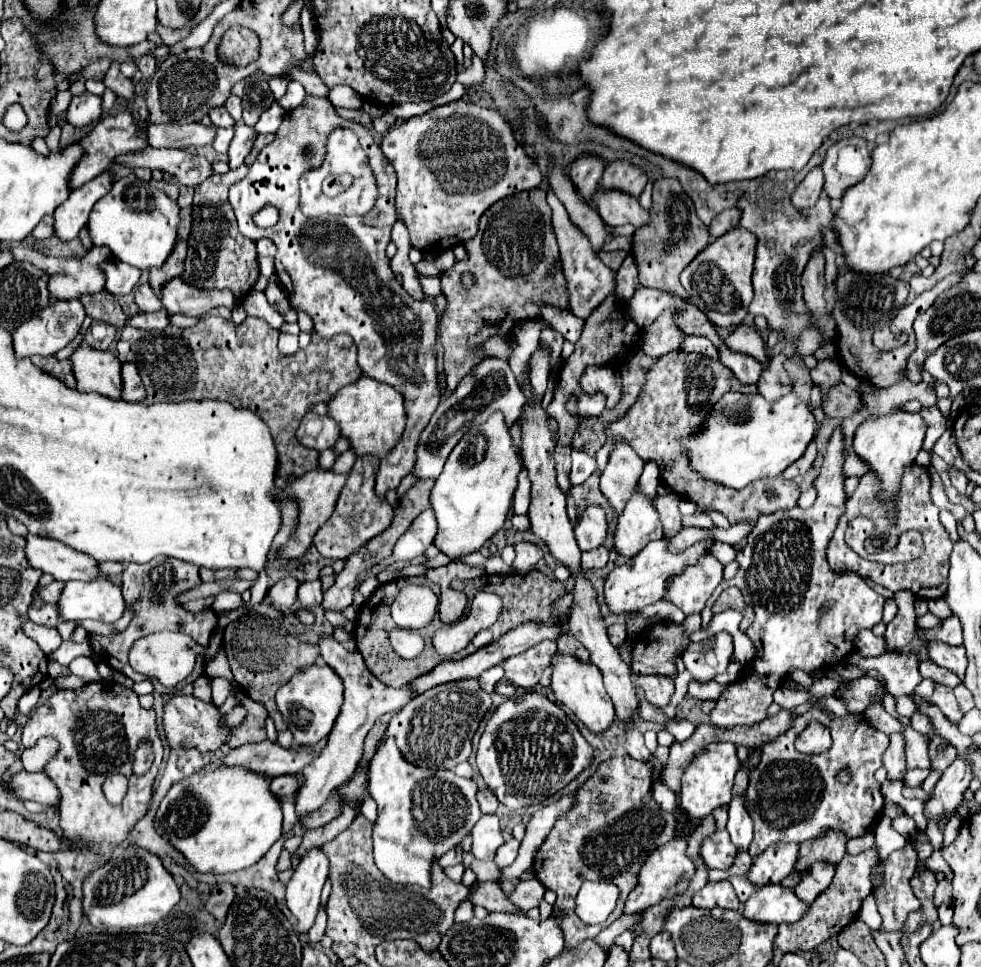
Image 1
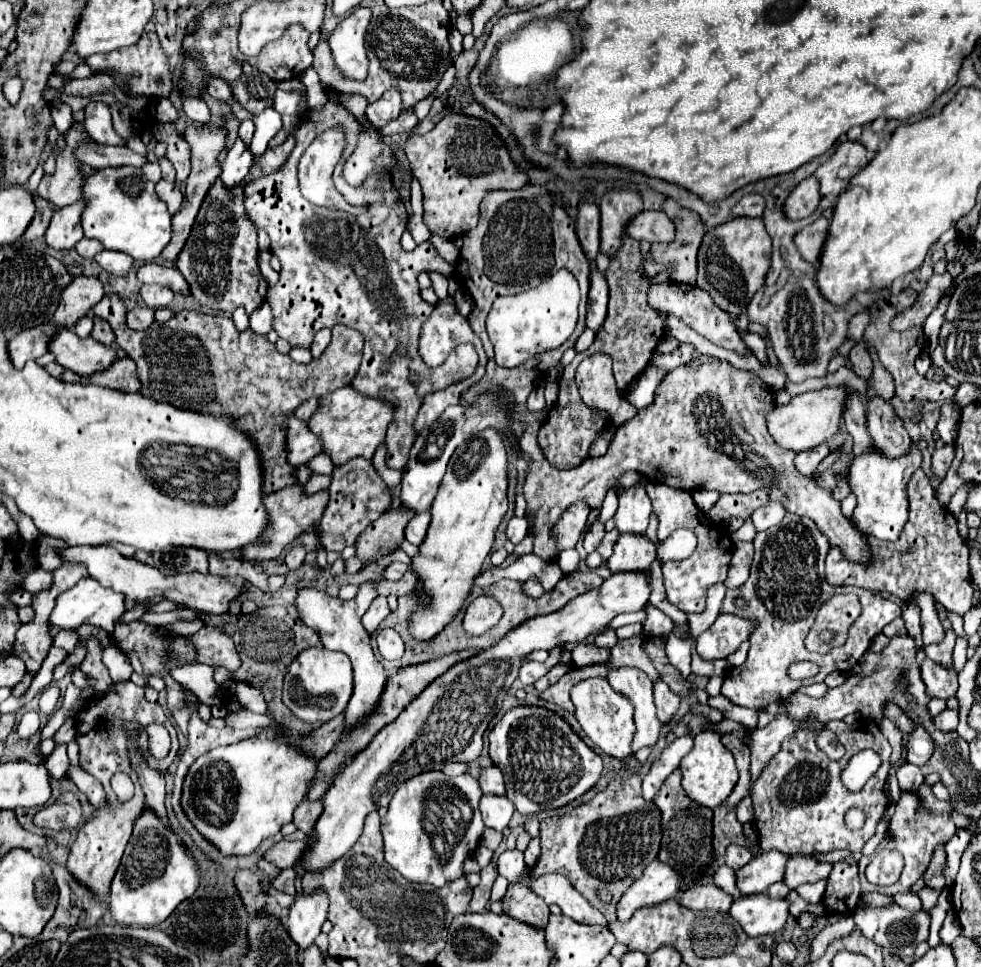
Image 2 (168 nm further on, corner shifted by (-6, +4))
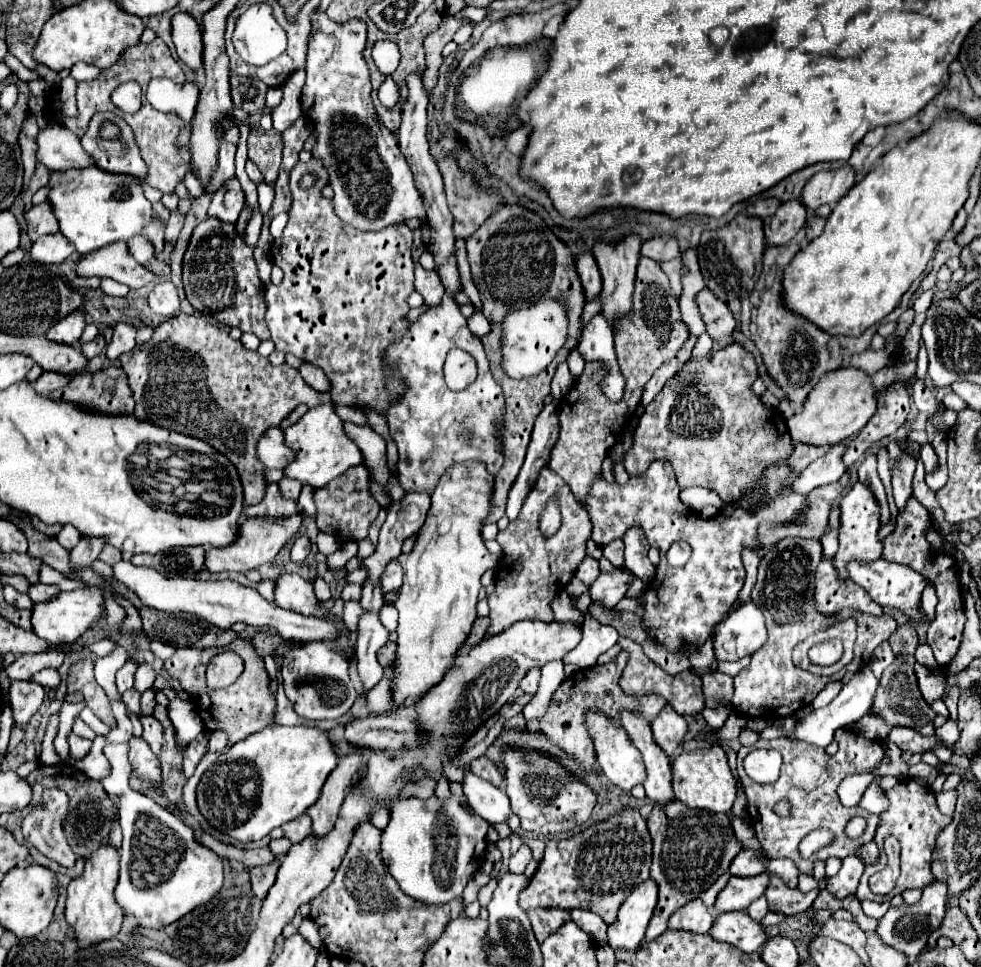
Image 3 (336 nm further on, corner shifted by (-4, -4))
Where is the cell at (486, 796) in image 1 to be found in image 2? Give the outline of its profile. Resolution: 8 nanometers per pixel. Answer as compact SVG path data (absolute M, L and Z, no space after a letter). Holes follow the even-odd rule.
M497 767L483 769L481 775L479 775L479 785L481 785L483 793L497 793L497 795L505 795L505 781L503 781L501 769L497 769Z

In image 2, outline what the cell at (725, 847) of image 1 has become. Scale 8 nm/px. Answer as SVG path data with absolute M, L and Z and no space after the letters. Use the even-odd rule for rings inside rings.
M729 845L727 851L725 851L725 863L731 867L731 869L741 869L743 865L747 865L749 861L753 859L753 855L741 847L741 845Z

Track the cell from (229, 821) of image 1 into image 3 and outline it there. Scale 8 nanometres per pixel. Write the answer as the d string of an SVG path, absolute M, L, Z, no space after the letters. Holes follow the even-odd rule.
M269 725L223 751L197 787L199 811L219 831L239 841L259 841L287 821L301 817L321 795L327 775L337 767L327 729L313 725Z

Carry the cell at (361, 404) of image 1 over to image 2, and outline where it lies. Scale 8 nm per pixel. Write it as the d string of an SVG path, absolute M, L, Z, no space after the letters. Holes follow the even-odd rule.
M347 385L319 399L319 409L309 419L309 429L323 439L323 451L331 455L333 465L343 465L353 457L373 459L377 447L383 445L383 437L393 417L395 405L391 405L389 401L383 403L375 397L361 397L357 389L353 391L351 385Z

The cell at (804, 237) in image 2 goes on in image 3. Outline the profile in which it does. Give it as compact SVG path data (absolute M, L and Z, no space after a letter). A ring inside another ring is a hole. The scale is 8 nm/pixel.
M811 215L809 221L807 221L807 239L815 239L823 233L823 227L825 227L825 219L819 217L819 215Z

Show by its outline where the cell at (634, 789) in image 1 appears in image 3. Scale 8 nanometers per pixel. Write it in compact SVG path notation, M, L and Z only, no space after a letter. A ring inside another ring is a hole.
M621 809L609 821L597 823L575 837L547 841L545 857L541 859L533 879L519 893L519 907L529 909L587 909L613 923L619 905L629 897L631 889L649 879L651 837L645 819L639 811Z

